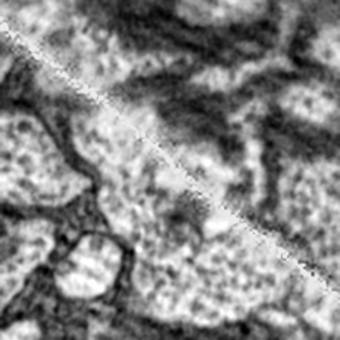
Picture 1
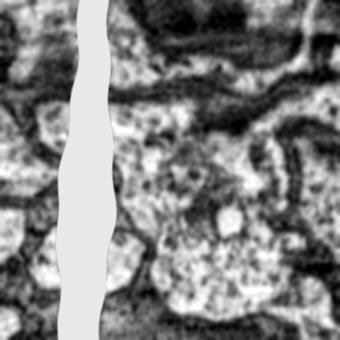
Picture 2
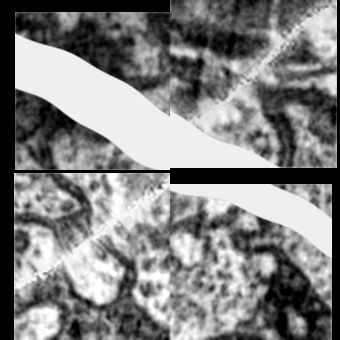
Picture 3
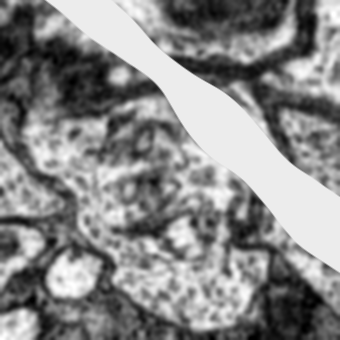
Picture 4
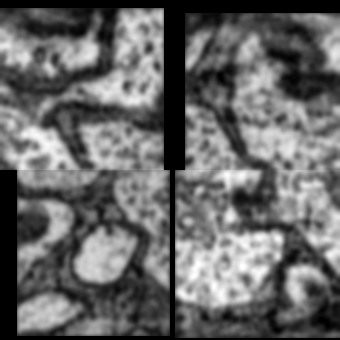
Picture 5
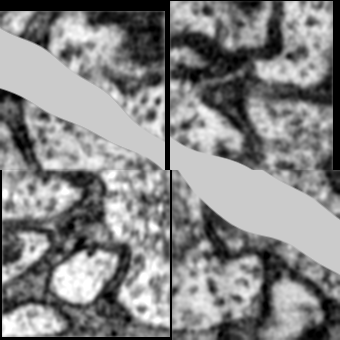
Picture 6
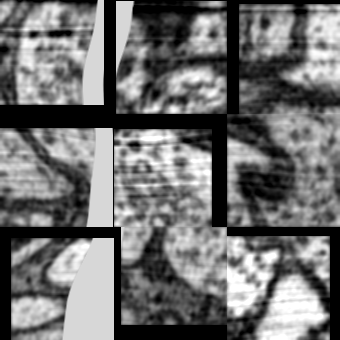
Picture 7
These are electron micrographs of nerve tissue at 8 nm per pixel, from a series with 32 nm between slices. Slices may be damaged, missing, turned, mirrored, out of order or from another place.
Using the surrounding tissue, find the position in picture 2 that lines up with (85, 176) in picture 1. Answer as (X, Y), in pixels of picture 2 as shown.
(52, 168)

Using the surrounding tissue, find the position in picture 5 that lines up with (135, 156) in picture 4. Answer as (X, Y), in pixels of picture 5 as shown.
(334, 142)

